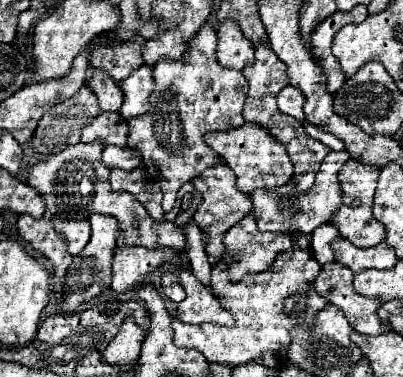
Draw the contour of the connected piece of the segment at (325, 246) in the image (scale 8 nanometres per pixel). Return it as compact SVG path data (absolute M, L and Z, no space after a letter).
M321 224L319 228L313 230L313 240L311 240L311 248L315 254L315 260L319 264L327 264L327 262L335 262L333 258L333 250L331 250L331 242L333 238L341 238L339 230L335 230L335 224Z

